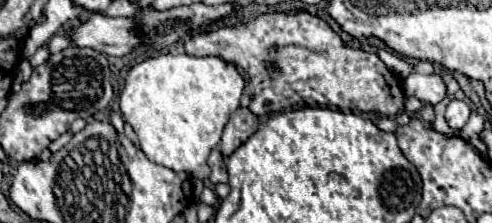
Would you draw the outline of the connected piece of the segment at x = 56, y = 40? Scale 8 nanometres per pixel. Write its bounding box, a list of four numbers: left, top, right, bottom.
[47,35,71,53]

